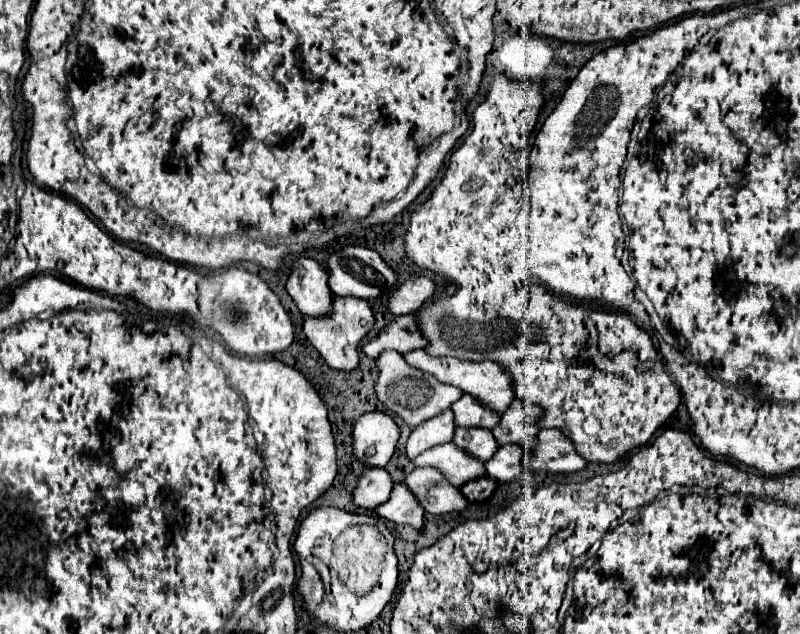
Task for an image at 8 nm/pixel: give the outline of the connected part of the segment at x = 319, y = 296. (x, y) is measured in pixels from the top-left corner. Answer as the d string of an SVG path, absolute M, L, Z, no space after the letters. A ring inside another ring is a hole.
M301 256L293 262L287 280L287 292L305 316L331 316L333 292L327 284L327 278L327 268L313 258Z

